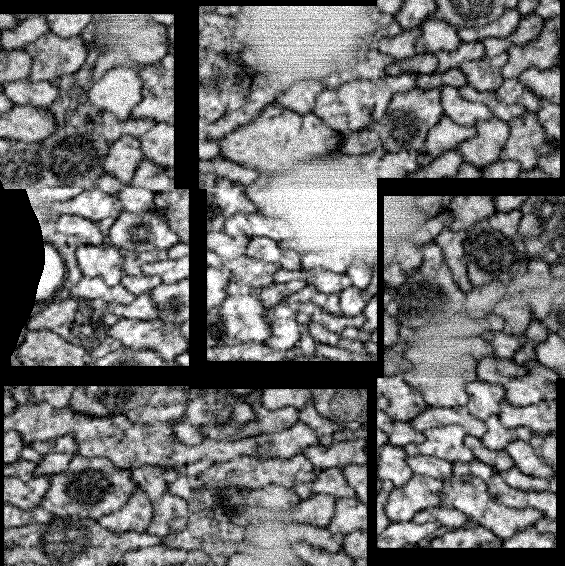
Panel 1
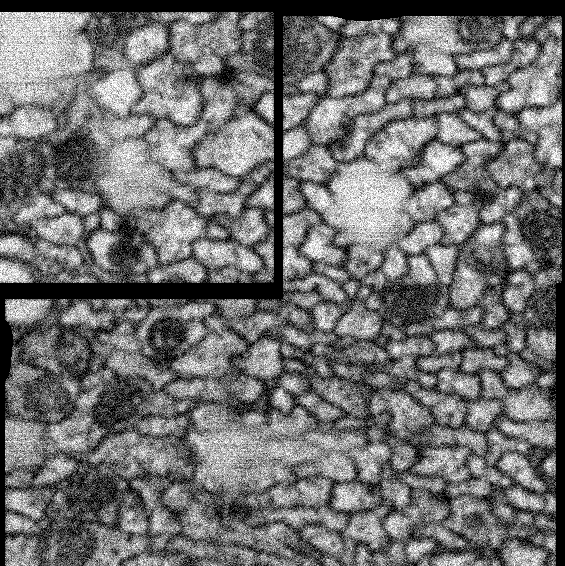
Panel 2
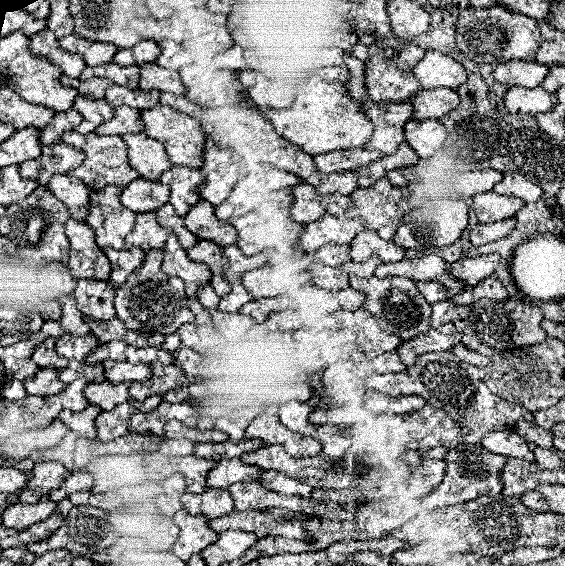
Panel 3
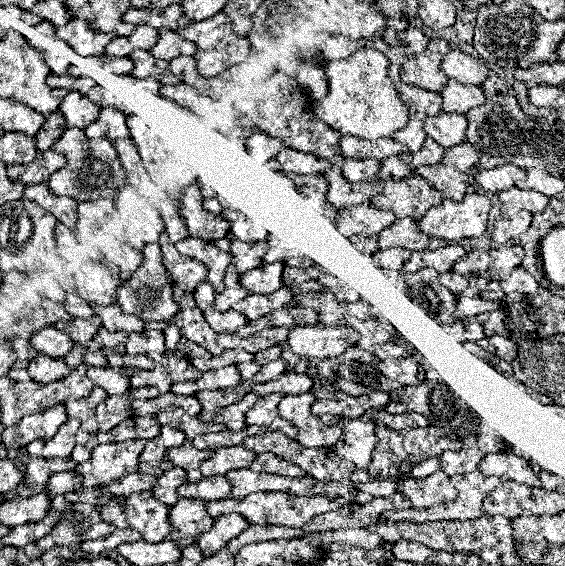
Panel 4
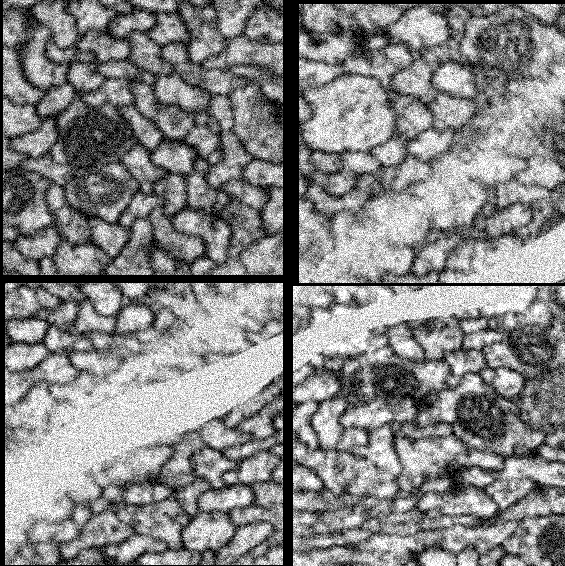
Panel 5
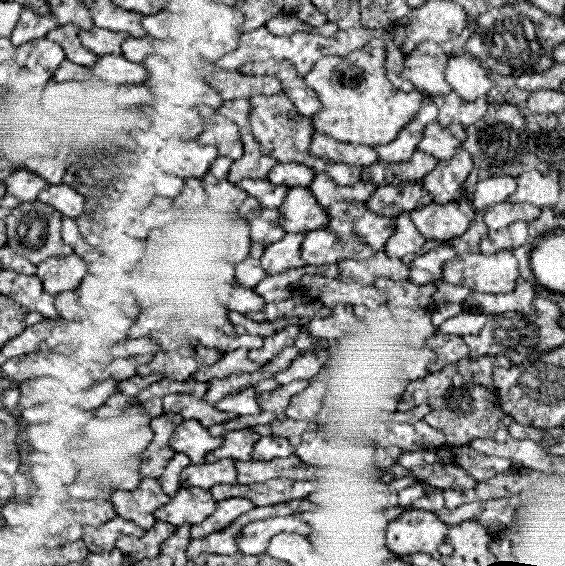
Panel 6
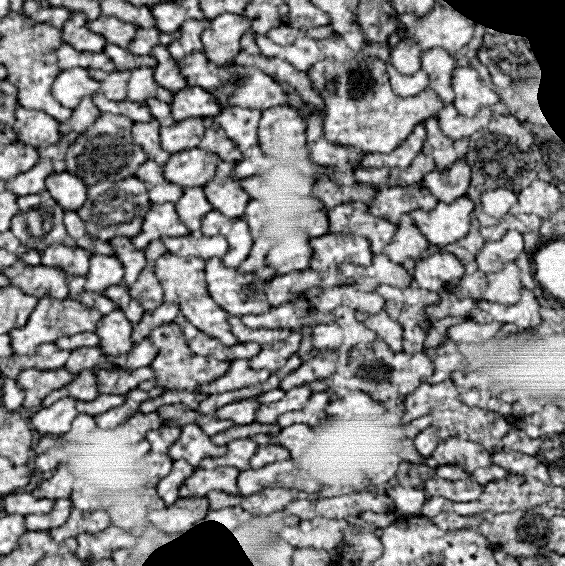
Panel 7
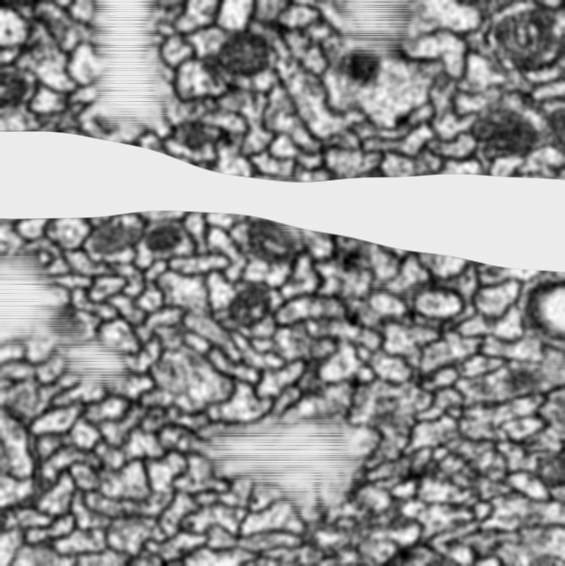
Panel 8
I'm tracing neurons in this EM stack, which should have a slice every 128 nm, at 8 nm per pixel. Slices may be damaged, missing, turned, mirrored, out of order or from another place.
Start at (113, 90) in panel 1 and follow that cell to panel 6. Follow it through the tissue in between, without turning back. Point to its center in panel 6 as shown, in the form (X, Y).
(468, 78)

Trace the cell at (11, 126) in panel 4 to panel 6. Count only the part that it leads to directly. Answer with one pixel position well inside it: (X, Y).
(21, 72)

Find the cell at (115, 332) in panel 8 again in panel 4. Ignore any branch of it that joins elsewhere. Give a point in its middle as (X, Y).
(116, 343)

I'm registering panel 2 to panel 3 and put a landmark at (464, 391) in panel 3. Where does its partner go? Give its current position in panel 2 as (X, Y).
(100, 417)

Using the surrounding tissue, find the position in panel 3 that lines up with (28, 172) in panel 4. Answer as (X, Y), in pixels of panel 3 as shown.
(46, 169)

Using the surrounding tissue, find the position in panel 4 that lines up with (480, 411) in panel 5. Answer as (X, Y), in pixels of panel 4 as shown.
(453, 408)

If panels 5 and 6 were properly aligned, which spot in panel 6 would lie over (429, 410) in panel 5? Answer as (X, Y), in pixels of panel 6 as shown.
(407, 393)

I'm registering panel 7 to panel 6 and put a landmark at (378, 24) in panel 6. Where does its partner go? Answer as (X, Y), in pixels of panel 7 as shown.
(375, 33)

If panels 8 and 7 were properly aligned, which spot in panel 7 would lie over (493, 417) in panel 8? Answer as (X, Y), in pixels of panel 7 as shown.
(495, 391)

